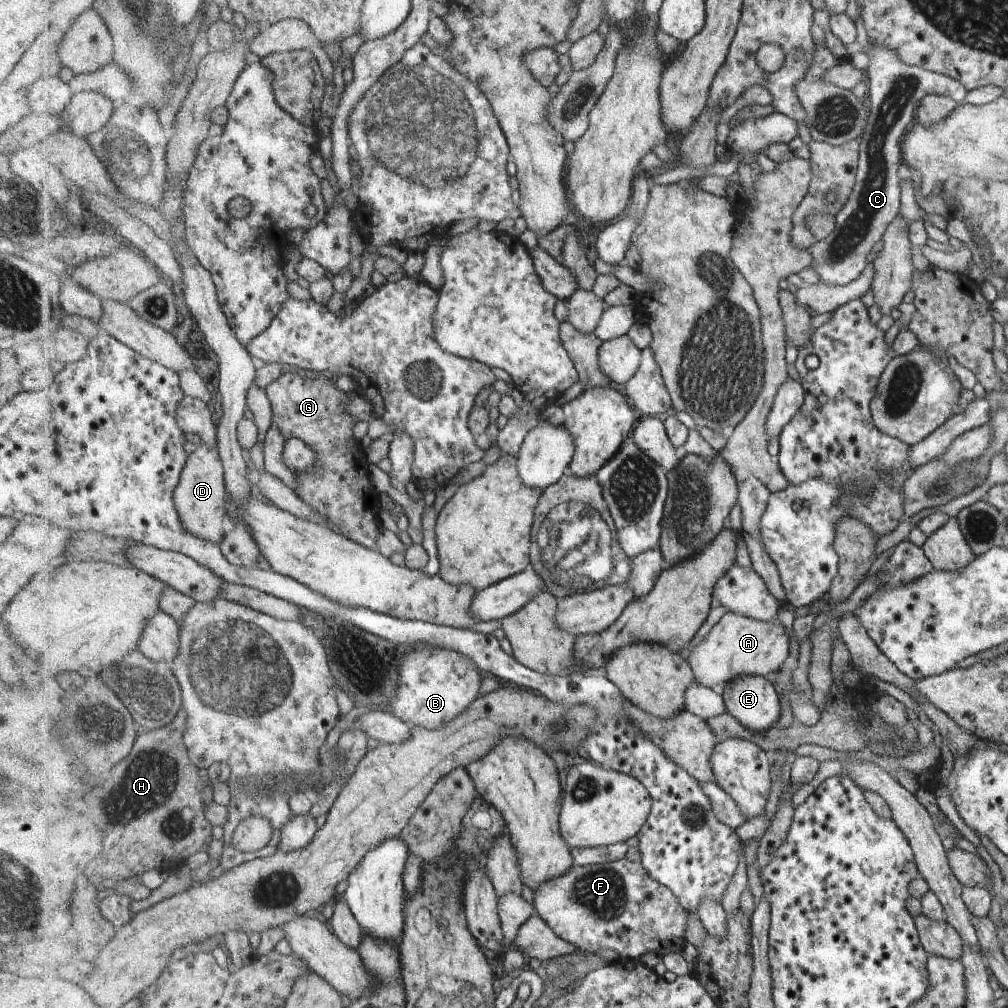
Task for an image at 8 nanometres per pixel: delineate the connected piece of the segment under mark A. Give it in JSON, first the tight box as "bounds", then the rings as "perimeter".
{"bounds":[689,611,789,691],"perimeter":[[[728,611],[711,628],[709,634],[689,654],[689,662],[695,672],[696,680],[712,689],[721,691],[731,682],[745,675],[772,677],[783,669],[789,658],[789,634],[779,619],[770,621],[743,616],[741,613]]]}

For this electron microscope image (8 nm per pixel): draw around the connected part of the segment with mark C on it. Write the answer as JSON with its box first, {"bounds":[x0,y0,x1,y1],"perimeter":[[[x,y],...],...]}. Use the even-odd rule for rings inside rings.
{"bounds":[809,42,966,285],"perimeter":[[[871,42],[869,54],[869,65],[866,68],[867,86],[869,88],[870,115],[865,132],[860,139],[860,156],[857,167],[856,185],[846,205],[836,212],[837,228],[823,240],[817,241],[809,250],[813,255],[813,268],[824,283],[835,285],[846,285],[857,280],[863,271],[868,267],[869,254],[873,252],[877,240],[882,240],[885,234],[885,227],[892,222],[892,218],[899,210],[899,178],[897,178],[897,166],[899,162],[899,138],[905,132],[905,124],[913,120],[913,110],[919,106],[920,100],[926,94],[935,93],[951,98],[955,102],[961,102],[966,95],[966,89],[959,80],[939,74],[917,65],[905,64],[892,50],[885,46]]]}

